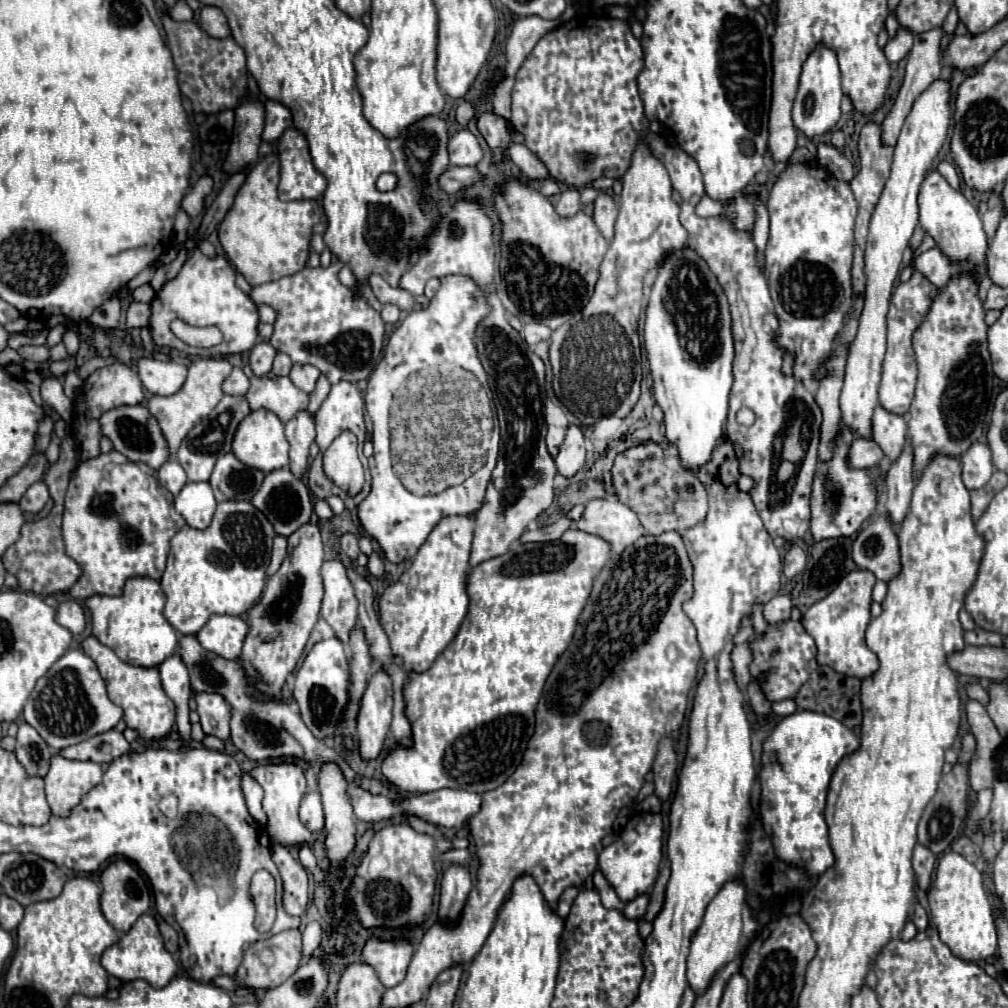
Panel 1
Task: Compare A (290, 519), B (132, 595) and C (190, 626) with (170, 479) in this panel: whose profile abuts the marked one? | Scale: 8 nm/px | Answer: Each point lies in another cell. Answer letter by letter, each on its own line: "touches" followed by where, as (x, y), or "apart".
A: apart
B: apart
C: apart

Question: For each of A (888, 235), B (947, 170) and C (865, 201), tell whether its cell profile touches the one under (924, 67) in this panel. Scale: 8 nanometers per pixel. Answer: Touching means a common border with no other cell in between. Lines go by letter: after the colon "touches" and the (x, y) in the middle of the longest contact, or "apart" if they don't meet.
A: touches (911, 109)
B: apart
C: touches (882, 138)

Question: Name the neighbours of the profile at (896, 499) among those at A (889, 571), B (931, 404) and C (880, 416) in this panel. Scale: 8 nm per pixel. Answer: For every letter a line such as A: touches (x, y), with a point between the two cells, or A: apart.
A: touches (890, 520)
B: touches (912, 458)
C: touches (901, 452)

